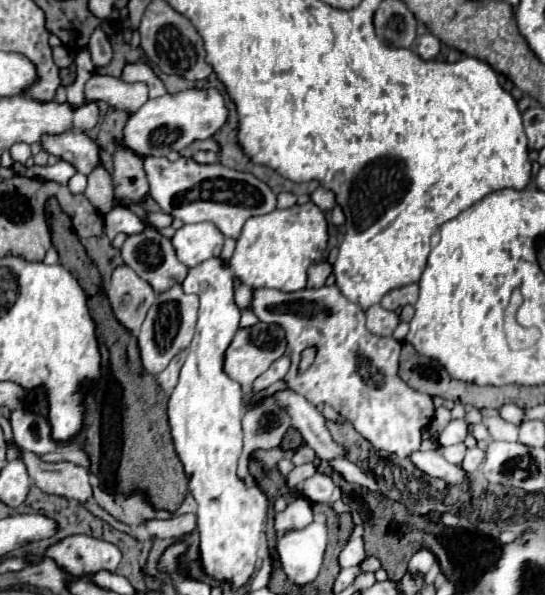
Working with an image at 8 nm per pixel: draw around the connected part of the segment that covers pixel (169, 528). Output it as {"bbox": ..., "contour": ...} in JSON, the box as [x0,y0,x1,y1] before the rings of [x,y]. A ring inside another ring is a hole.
{"bbox":[142,514,196,538],"contour":[[[182,514],[182,516],[168,518],[168,520],[152,518],[152,520],[146,520],[142,526],[154,538],[182,538],[196,528],[196,516],[194,514]]]}

